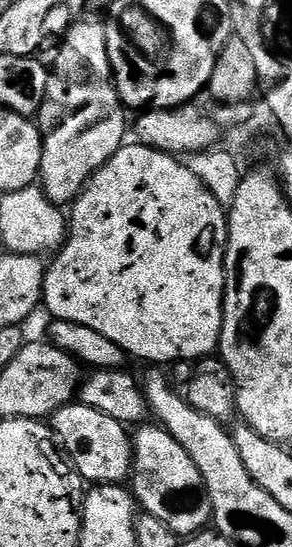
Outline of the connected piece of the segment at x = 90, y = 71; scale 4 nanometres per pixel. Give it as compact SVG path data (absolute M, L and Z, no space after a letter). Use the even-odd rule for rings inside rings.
M76 18L58 44L57 50L59 56L55 59L55 68L52 66L47 76L45 97L37 116L37 126L43 134L41 169L37 183L49 202L71 205L79 198L87 182L124 146L128 138L126 135L129 135L129 119L127 123L128 112L119 99L115 78L111 75L107 29L100 20L98 23L95 19Z

